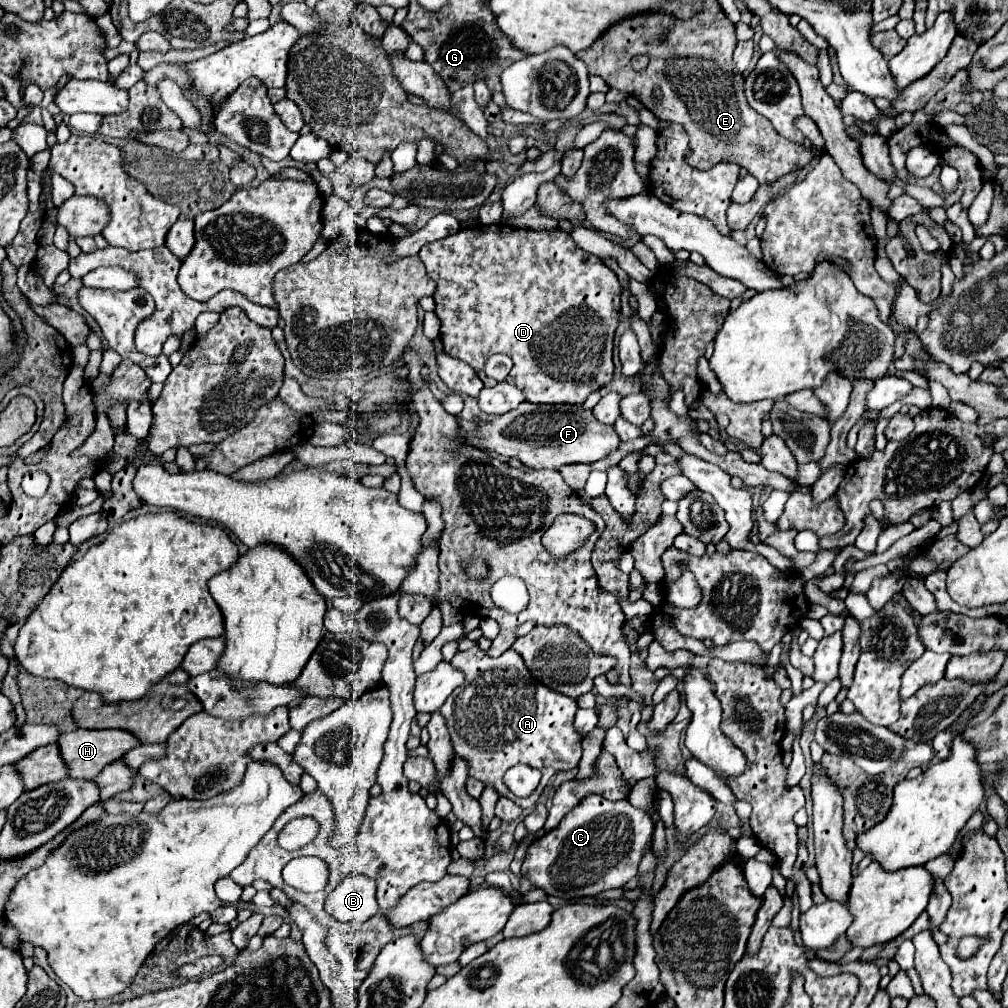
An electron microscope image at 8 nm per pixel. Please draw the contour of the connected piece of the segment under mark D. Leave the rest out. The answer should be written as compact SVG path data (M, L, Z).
M495 224L495 226L475 226L475 228L461 228L459 232L451 234L449 238L435 240L419 252L427 276L437 284L437 290L433 294L435 298L435 314L441 320L441 342L443 350L463 362L469 362L469 366L475 368L477 376L483 380L485 386L493 386L495 380L487 378L483 372L483 366L491 354L507 354L513 360L513 368L509 374L509 380L525 394L525 400L531 404L583 404L587 396L595 390L601 390L613 380L613 334L617 330L619 322L619 310L621 310L621 284L613 270L609 270L597 256L581 250L575 246L573 238L563 230L529 230L529 228L513 228L507 224Z

